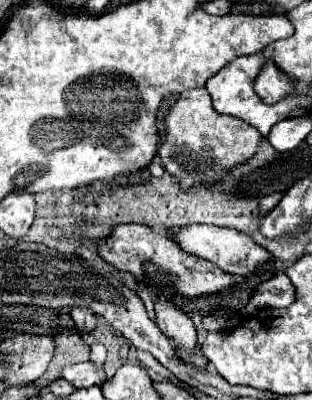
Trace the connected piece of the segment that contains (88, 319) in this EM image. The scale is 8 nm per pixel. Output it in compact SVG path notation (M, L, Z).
M72 309L72 317L74 317L74 323L76 327L80 329L82 335L88 335L94 331L94 325L96 325L96 315L88 309Z

